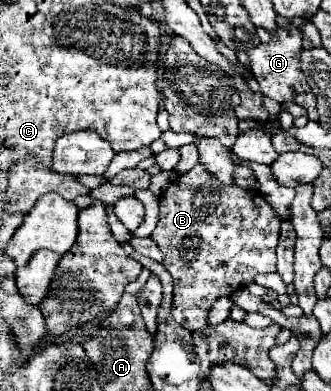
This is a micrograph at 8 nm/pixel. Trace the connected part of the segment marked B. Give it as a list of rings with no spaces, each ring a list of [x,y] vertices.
[[[200,163],[192,171],[176,177],[160,195],[160,217],[154,233],[150,235],[150,239],[164,253],[164,267],[174,279],[174,319],[190,331],[200,331],[206,327],[208,311],[216,299],[236,293],[252,283],[260,273],[274,273],[280,223],[282,219],[258,191],[252,195],[248,189],[242,189],[234,183],[218,183],[218,179],[214,179],[214,175],[210,175]]]

